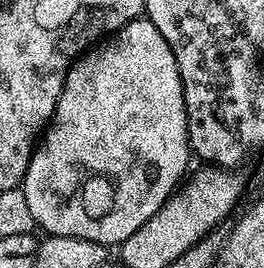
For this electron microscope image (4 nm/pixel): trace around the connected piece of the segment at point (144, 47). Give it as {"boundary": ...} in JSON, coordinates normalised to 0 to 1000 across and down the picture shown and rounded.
{"boundary":[[[561,67],[504,75],[481,97],[455,104],[447,119],[424,123],[394,157],[371,160],[295,209],[261,254],[231,325],[223,381],[201,414],[201,444],[186,451],[140,549],[125,556],[125,586],[102,619],[102,649],[87,675],[95,761],[110,772],[129,828],[159,851],[159,869],[189,881],[314,888],[402,918],[424,918],[424,910],[455,918],[481,888],[496,888],[496,873],[511,873],[511,858],[527,858],[527,843],[542,843],[542,828],[568,821],[625,765],[629,746],[659,728],[663,705],[705,653],[701,623],[712,619],[716,597],[723,601],[723,556],[708,500],[708,410],[693,366],[693,306],[678,291],[678,246],[663,231],[663,201],[648,201],[648,172],[633,172],[633,142],[617,142],[617,127],[587,112],[587,97]]]}

